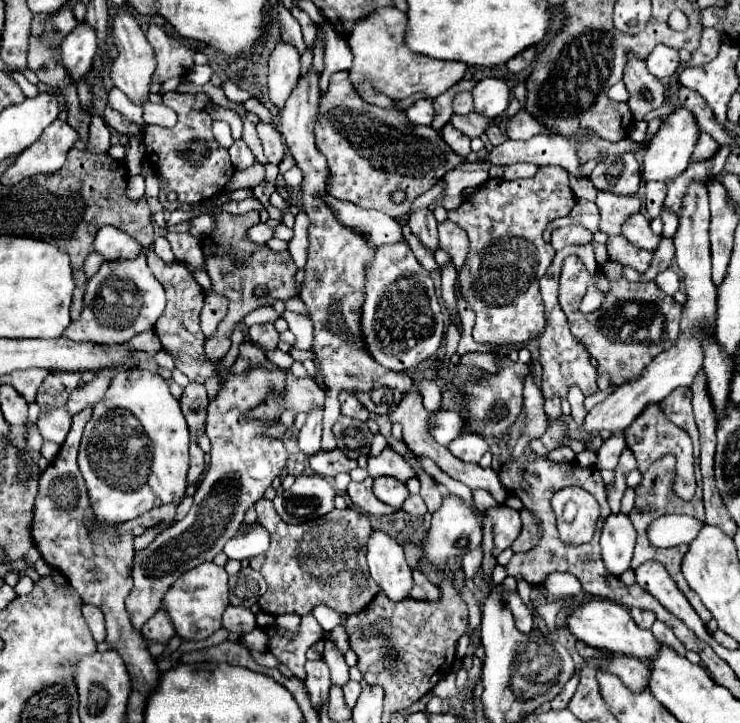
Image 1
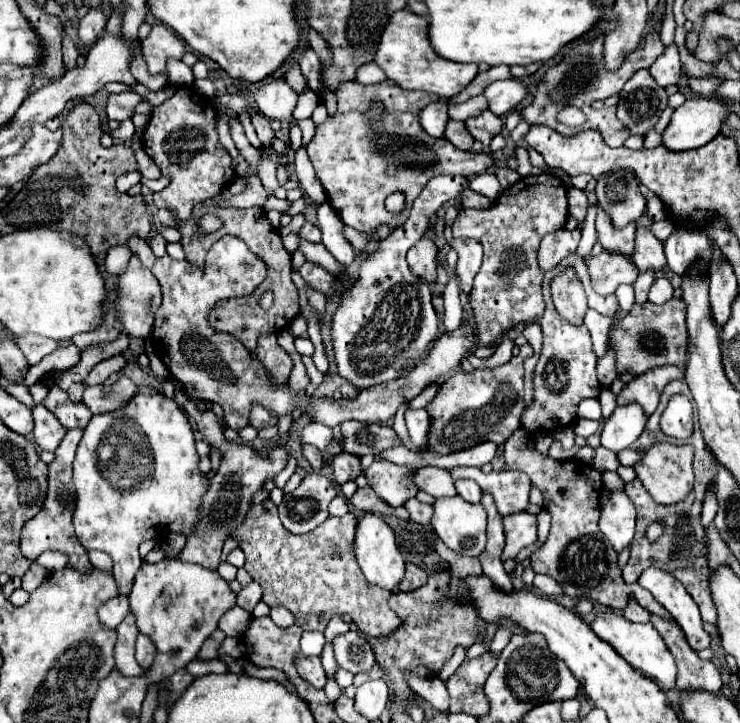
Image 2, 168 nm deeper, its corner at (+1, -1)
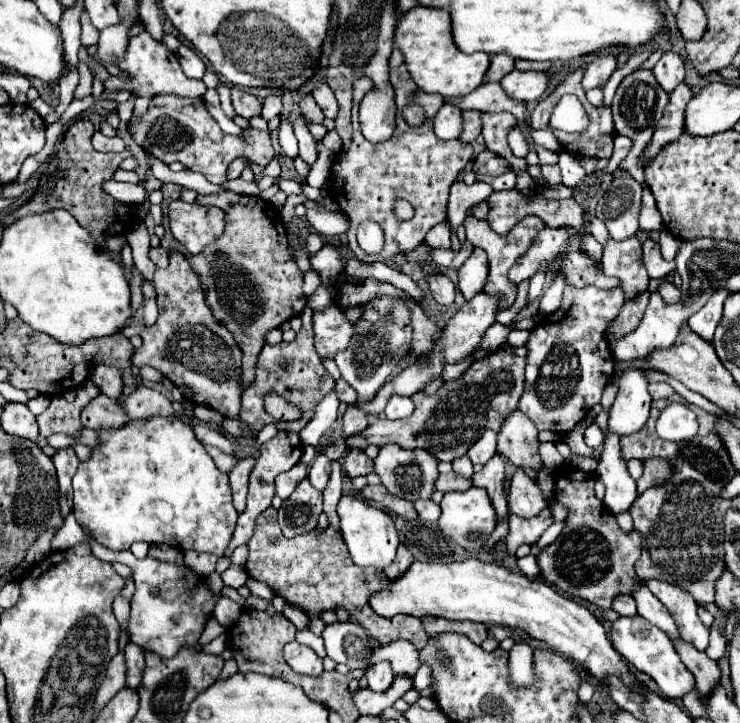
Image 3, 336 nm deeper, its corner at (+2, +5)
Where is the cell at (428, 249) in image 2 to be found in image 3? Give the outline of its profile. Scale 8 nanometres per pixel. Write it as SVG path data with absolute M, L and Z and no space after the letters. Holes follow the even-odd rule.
M429 275L427 281L429 281L431 295L435 297L437 303L451 305L455 301L455 285L453 285L453 281L449 277L445 277L445 275Z

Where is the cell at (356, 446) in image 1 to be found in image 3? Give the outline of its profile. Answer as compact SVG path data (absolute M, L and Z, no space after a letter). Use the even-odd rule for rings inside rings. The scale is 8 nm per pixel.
M349 405L343 415L343 435L347 437L351 433L361 433L367 425L369 425L367 413L363 409L359 409L357 405Z

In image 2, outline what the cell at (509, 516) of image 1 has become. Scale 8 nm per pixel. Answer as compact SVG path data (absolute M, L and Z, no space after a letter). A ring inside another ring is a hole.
M518 511L512 515L502 517L504 523L504 533L506 533L506 545L502 559L514 559L520 549L532 545L536 537L536 515L528 511Z

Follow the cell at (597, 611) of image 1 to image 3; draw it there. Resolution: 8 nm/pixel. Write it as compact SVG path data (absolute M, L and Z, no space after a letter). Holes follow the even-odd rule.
M641 615L619 617L617 621L613 621L611 641L613 641L613 647L627 659L627 663L631 667L649 675L659 685L661 693L667 699L681 699L683 695L687 695L695 687L695 677L683 665L671 639L661 629L657 629L655 625L649 625L649 621L645 621Z

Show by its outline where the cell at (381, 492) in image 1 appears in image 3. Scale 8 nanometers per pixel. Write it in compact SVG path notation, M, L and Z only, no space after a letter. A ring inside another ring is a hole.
M387 445L379 449L379 455L375 457L375 473L381 477L383 485L389 489L389 493L417 501L417 499L431 499L431 493L435 491L435 481L439 477L437 471L437 459L425 451L425 449L413 449L407 451L399 445Z

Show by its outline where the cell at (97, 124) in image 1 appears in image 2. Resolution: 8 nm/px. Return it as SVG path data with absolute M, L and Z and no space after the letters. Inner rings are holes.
M66 37L64 39L64 45L62 45L62 51L64 51L64 65L68 67L68 69L76 69L78 65L76 65L76 59L78 59L78 49L76 49L76 45L70 41L70 37Z

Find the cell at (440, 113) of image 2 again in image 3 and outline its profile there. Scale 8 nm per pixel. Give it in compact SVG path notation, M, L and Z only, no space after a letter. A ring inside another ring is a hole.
M445 103L433 121L433 129L439 139L459 139L463 131L461 109L457 105Z

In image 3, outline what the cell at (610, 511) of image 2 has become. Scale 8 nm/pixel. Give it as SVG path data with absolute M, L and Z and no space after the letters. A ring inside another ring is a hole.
M617 433L605 435L603 451L595 475L607 489L603 499L605 509L609 509L609 513L613 515L621 511L629 511L629 507L637 497L637 489L635 489L635 479L627 471L627 463L623 459Z

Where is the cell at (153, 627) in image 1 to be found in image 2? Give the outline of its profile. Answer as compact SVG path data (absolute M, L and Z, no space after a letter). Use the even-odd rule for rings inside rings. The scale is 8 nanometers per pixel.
M138 635L138 641L136 641L136 661L142 667L148 669L152 665L154 657L156 657L156 645L154 645L154 641L148 635Z

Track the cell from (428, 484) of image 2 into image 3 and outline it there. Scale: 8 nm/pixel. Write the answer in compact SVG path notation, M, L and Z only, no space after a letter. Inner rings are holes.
M447 473L447 475L439 475L439 479L437 479L437 489L441 491L441 493L449 493L449 491L465 491L465 489L469 489L473 485L473 481L471 479L467 479L467 477L461 477L461 475L457 475L457 473Z

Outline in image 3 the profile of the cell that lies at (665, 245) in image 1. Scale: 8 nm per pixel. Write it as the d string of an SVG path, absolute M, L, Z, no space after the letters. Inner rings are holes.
M649 291L643 293L641 297L637 297L637 301L627 301L623 305L621 313L607 325L607 331L605 331L607 339L609 341L619 341L627 333L631 333L639 325L647 303L649 303Z

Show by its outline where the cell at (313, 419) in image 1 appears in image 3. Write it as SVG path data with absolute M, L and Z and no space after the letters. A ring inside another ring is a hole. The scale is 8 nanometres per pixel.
M319 453L319 455L315 457L311 469L309 469L309 481L311 481L311 485L313 485L317 491L321 491L321 493L325 491L325 485L327 485L327 481L329 481L331 463L333 463L333 461L331 461L327 455Z

